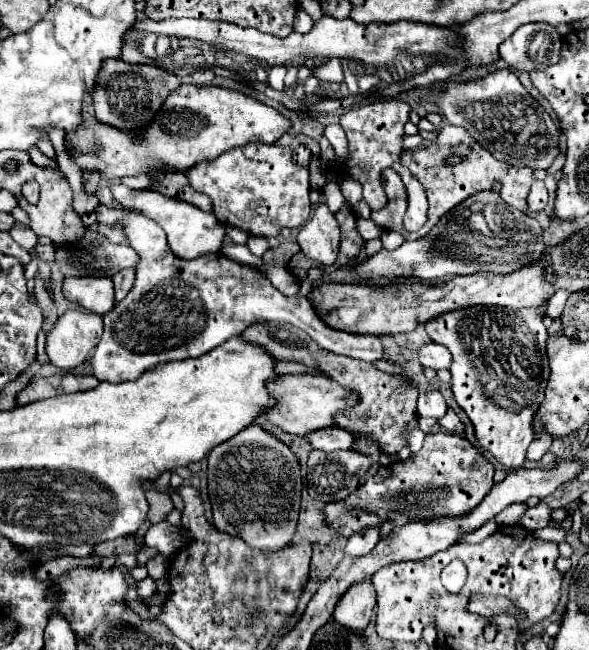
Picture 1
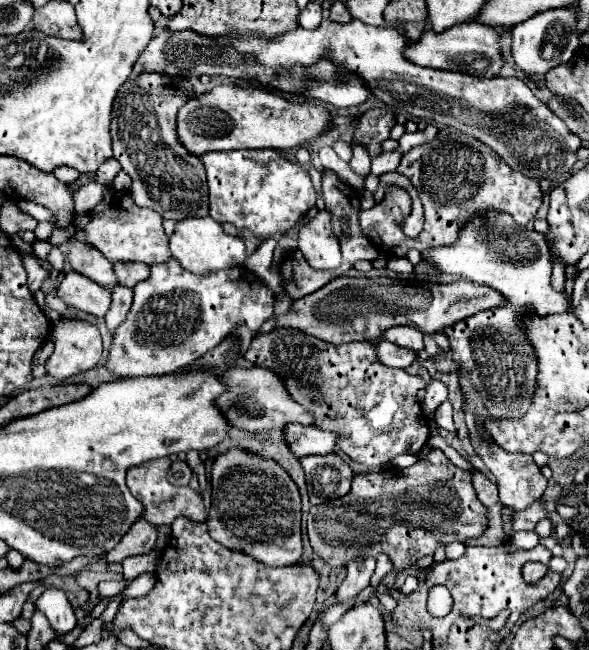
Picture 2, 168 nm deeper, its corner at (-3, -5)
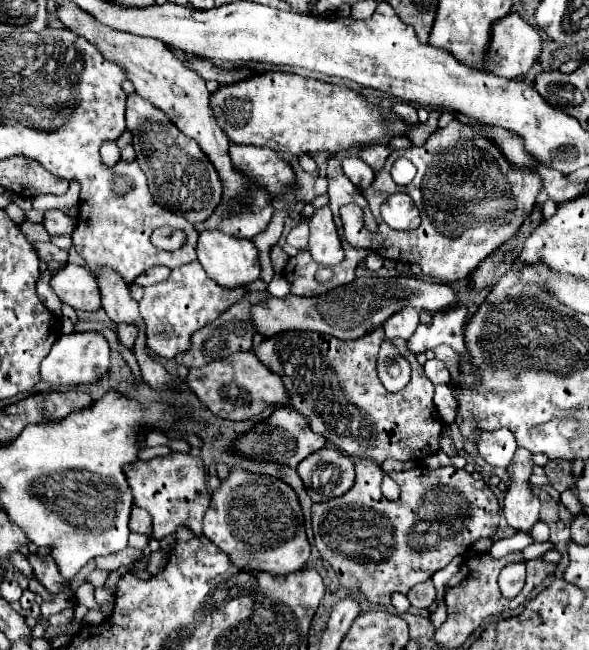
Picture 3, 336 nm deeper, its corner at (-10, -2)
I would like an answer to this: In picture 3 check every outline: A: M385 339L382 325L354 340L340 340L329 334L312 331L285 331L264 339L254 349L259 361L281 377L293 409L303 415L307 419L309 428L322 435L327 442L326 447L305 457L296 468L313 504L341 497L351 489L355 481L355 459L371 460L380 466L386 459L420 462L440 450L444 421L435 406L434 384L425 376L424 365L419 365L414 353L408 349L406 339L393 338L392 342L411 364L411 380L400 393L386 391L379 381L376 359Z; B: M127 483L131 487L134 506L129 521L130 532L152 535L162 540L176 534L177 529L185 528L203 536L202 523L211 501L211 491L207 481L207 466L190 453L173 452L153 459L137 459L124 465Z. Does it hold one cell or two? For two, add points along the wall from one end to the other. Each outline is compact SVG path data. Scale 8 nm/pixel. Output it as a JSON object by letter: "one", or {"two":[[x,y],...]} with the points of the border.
{"A":{"two":[[327,445],[333,445],[354,459]]},"B":{"two":[[134,506],[142,507],[148,513],[151,519],[152,534]]}}

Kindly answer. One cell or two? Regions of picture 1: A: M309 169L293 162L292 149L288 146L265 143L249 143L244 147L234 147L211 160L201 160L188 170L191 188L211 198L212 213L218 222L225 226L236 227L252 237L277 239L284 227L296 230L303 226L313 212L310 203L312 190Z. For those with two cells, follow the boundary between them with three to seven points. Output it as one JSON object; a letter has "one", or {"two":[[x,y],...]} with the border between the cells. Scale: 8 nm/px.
{"A":"one"}

